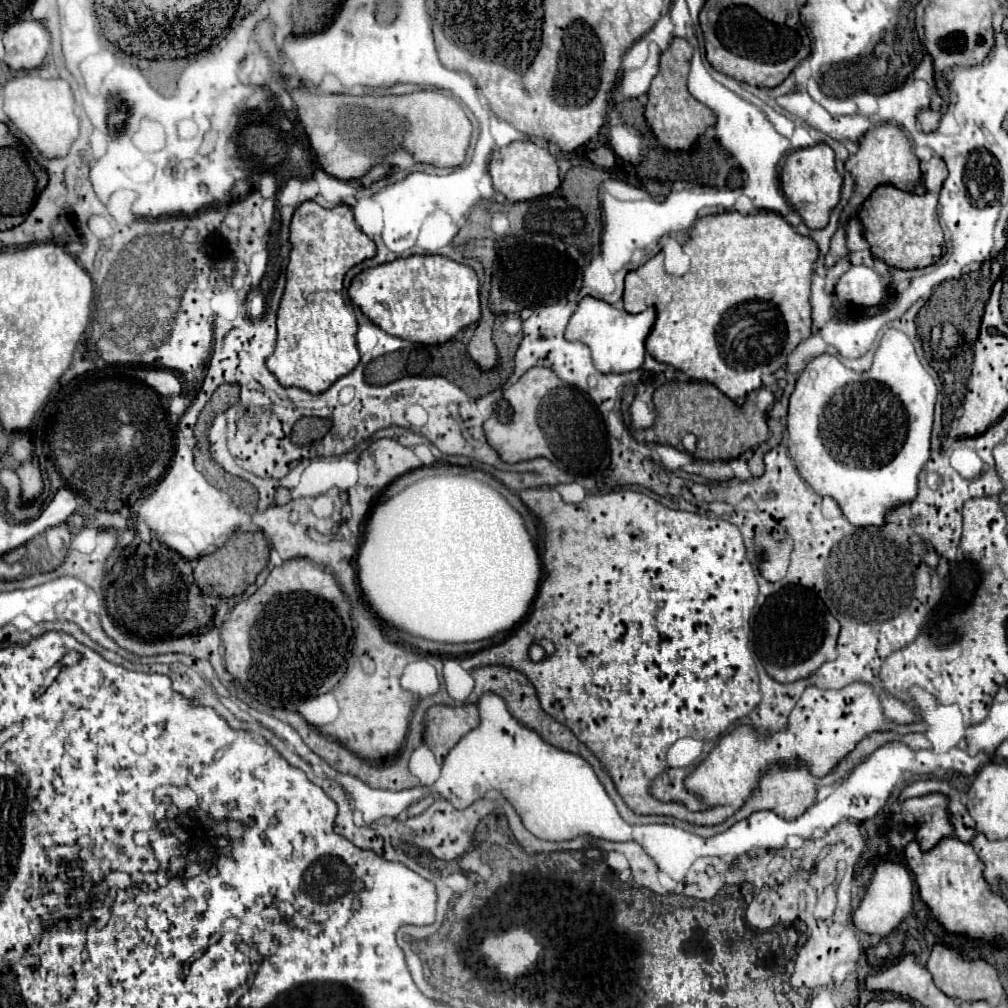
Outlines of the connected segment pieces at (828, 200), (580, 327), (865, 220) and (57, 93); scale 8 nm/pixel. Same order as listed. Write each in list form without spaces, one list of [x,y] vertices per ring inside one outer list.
[[[816,144],[810,148],[794,150],[786,156],[782,172],[780,172],[782,190],[792,202],[792,206],[800,212],[808,228],[824,228],[828,224],[830,210],[840,200],[842,190],[842,176],[836,172],[834,164],[834,152],[826,144]]]
[[[584,296],[572,314],[568,328],[566,328],[566,340],[578,340],[586,344],[592,350],[592,362],[602,374],[624,374],[624,372],[634,372],[642,366],[644,362],[644,342],[646,336],[650,334],[652,326],[656,320],[656,310],[648,308],[640,314],[630,314],[626,310],[614,308],[612,304]]]
[[[932,156],[928,162],[922,162],[920,170],[926,194],[912,194],[892,184],[882,184],[868,196],[868,200],[864,200],[858,212],[870,252],[894,268],[926,268],[944,256],[944,232],[936,216],[936,206],[948,170],[940,156]]]
[[[18,76],[4,86],[4,112],[10,122],[24,132],[44,158],[62,158],[78,138],[78,116],[74,96],[64,80],[44,80],[38,76]]]

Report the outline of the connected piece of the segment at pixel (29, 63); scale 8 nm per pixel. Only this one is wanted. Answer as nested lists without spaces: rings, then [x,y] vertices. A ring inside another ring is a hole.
[[[38,20],[16,22],[4,32],[4,62],[14,70],[38,68],[48,52],[50,32]]]

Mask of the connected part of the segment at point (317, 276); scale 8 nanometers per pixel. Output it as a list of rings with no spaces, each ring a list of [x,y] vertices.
[[[304,202],[290,224],[290,264],[286,288],[278,308],[276,350],[266,366],[282,386],[296,386],[312,394],[326,392],[340,376],[360,362],[356,346],[356,314],[344,304],[342,278],[358,262],[376,254],[376,244],[356,226],[350,206],[322,208]]]

